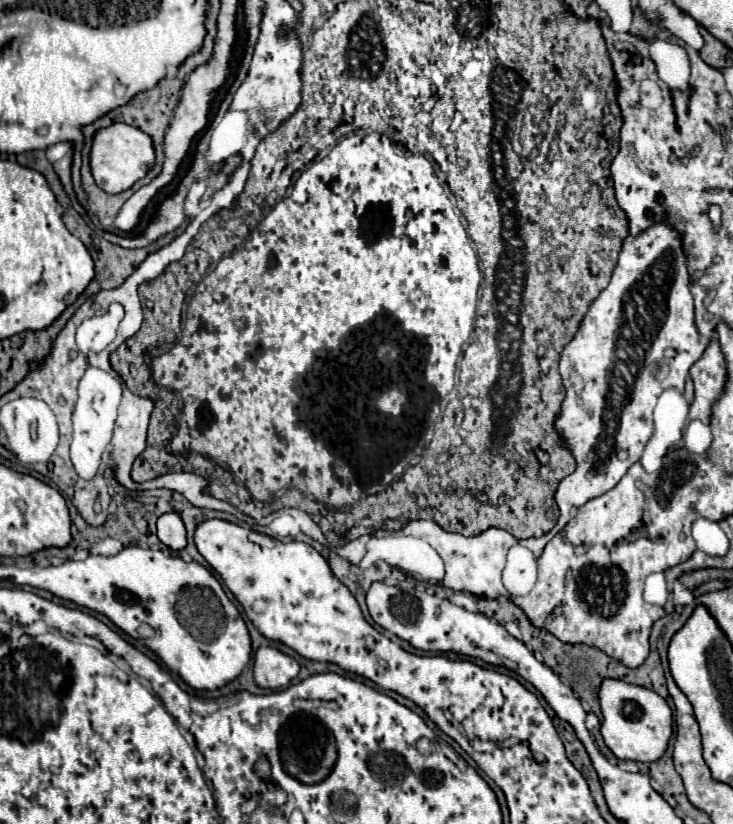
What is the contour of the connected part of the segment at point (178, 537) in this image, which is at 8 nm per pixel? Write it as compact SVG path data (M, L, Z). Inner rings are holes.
M165 513L165 515L159 517L157 535L159 535L161 543L165 543L167 547L171 547L175 551L179 551L187 545L185 525L183 525L183 521L177 513Z

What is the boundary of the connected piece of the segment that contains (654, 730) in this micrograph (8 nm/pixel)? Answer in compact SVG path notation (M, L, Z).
M607 679L599 689L599 703L603 713L601 735L617 759L657 761L665 753L673 733L673 715L663 697L627 681Z

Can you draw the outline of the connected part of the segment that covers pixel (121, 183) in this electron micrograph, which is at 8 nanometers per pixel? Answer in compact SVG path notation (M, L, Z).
M113 123L107 129L101 129L95 135L91 147L91 173L95 183L107 193L123 193L133 187L139 179L143 179L149 169L155 165L155 147L151 137L141 129L135 129L125 123Z

